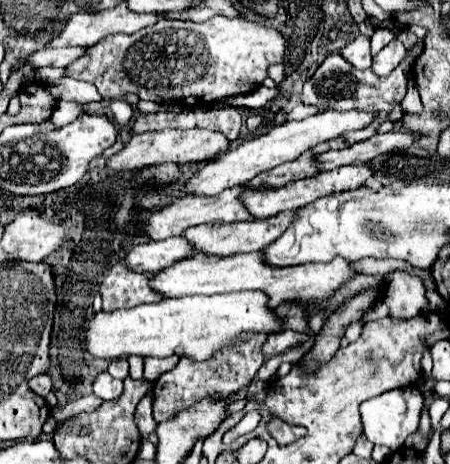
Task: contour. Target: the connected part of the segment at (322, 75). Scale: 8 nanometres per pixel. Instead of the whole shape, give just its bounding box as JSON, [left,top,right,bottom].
[301,29,417,122]

